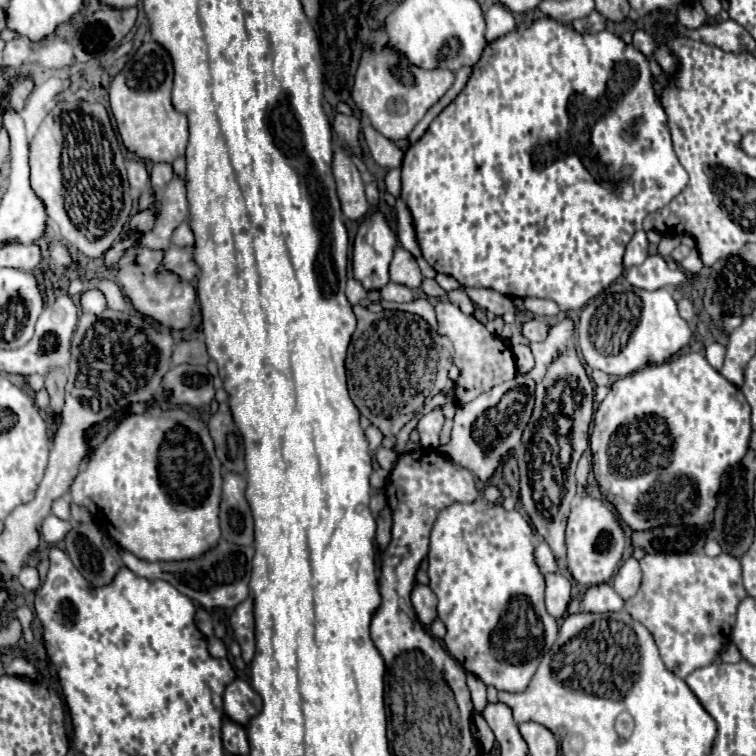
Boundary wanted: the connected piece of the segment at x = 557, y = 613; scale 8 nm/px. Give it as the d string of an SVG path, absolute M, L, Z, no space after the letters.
M560 572L546 574L544 578L546 578L546 608L554 618L562 618L570 602L570 580Z

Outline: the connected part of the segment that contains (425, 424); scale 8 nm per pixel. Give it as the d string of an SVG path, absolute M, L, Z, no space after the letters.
M432 410L432 412L422 416L416 430L420 432L420 442L424 448L436 448L438 446L438 434L444 426L444 420L446 418L444 418L442 410Z

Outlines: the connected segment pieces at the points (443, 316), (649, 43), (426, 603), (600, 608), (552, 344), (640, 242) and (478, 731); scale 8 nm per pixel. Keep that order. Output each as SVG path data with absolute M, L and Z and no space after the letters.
M438 302L436 316L438 316L438 332L442 336L448 336L454 344L454 352L456 352L454 364L460 368L460 378L454 384L454 394L458 404L466 404L476 396L516 376L516 366L510 346L506 346L506 342L502 342L498 336L490 334L486 326L480 324L474 316L462 314L462 310L452 302Z
M636 30L636 32L634 32L634 46L640 48L640 52L642 52L646 58L650 58L652 52L654 52L654 38L648 36L648 34L642 32L642 30Z
M416 584L412 590L412 606L414 606L418 620L426 628L430 628L432 620L436 618L436 594L428 586Z
M598 584L588 588L582 598L582 604L586 612L616 612L624 608L624 600L610 584Z
M564 318L562 322L558 322L558 324L554 324L550 328L550 334L548 334L544 342L536 342L536 344L530 345L532 354L536 358L536 366L534 366L534 370L530 374L526 374L528 378L532 378L536 382L542 380L542 376L546 372L546 366L552 360L558 358L558 354L562 352L562 348L566 348L568 338L572 336L572 328L574 328L572 320Z
M638 230L632 240L628 242L628 248L626 248L626 254L624 254L624 266L630 268L630 266L636 266L636 264L642 264L648 256L648 238L646 238L646 232L644 230Z
M474 712L474 722L472 722L472 732L474 732L474 736L476 736L476 740L480 742L480 746L482 746L482 750L484 752L490 752L492 750L492 746L494 746L494 736L492 736L492 730L488 728L488 724L486 724L486 720L478 714L478 712Z

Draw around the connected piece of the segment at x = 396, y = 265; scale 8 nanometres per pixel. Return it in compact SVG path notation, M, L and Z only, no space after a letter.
M398 246L394 250L394 258L390 262L390 280L396 284L404 284L412 290L420 288L420 282L422 282L420 268L418 268L414 256L408 250L404 250L402 246Z

